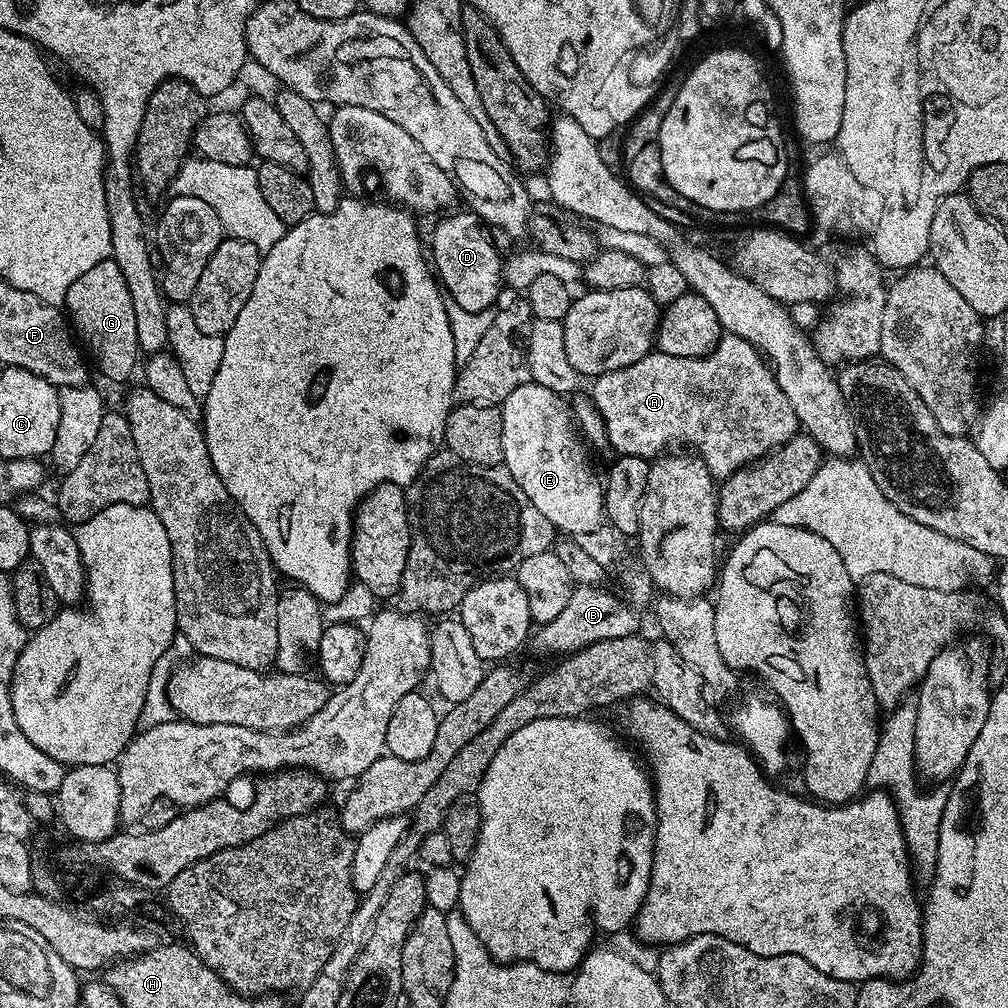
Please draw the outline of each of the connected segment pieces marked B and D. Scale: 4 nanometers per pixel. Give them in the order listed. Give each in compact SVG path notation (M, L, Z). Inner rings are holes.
M643 566L624 568L620 572L620 584L624 587L624 600L619 600L612 592L607 592L607 587L582 584L573 587L570 602L554 622L546 622L535 629L531 637L531 647L536 647L540 652L560 652L571 654L590 646L594 642L602 642L606 638L622 638L641 631L640 611L651 605L654 600L654 585L650 574Z
M475 211L455 212L448 214L453 214L453 216L445 215L440 218L445 218L445 220L437 222L436 229L432 232L430 260L443 289L450 298L452 295L453 303L471 312L486 312L493 307L491 304L499 298L500 288L505 287L505 261L502 256L500 260L500 252L496 249L495 242L492 241L491 234L493 235L493 233L489 231Z

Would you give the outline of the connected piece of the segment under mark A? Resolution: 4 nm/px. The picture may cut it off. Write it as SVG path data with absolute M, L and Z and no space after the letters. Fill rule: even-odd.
M731 334L721 335L716 349L713 352L707 352L705 356L671 356L665 352L653 350L638 362L634 362L622 370L614 370L595 377L593 384L596 385L593 386L592 392L590 391L590 399L600 411L600 416L604 420L604 429L608 435L608 444L615 449L615 453L622 456L655 458L667 453L671 449L668 448L671 444L689 444L692 447L689 449L699 456L700 461L708 467L709 472L716 478L732 476L739 468L747 468L749 464L764 459L769 452L773 452L775 448L781 448L791 436L797 435L798 429L801 427L799 418L795 416L794 407L787 400L786 394L779 388L775 374L766 363L760 349L752 345L745 337Z

